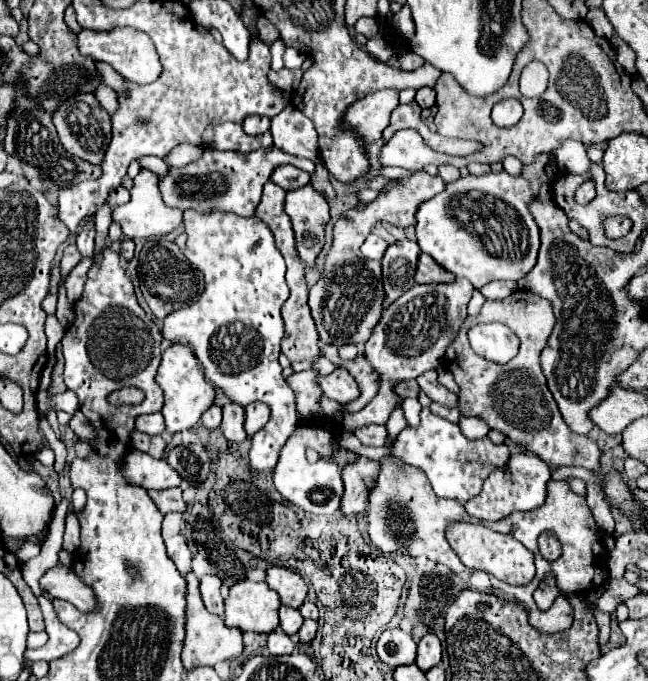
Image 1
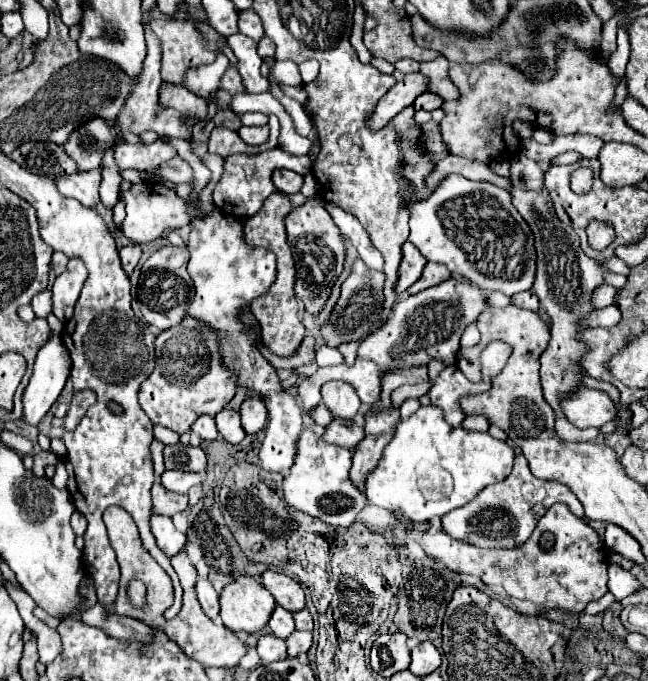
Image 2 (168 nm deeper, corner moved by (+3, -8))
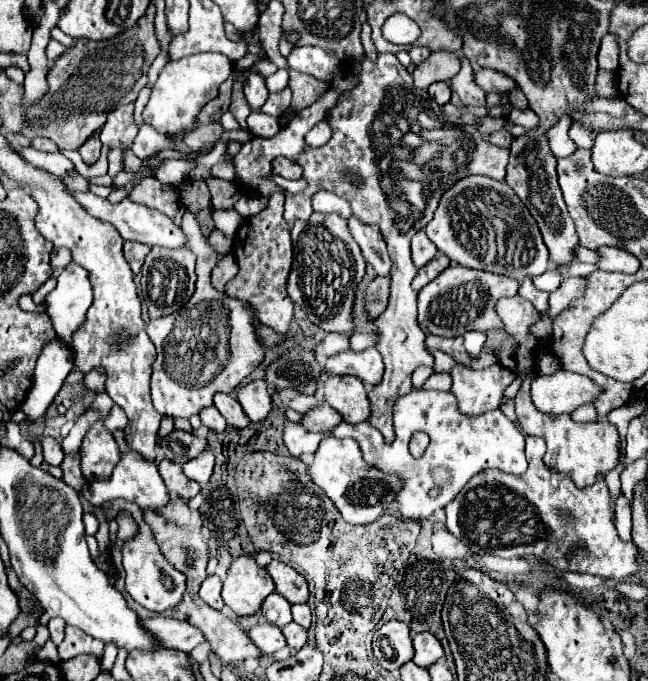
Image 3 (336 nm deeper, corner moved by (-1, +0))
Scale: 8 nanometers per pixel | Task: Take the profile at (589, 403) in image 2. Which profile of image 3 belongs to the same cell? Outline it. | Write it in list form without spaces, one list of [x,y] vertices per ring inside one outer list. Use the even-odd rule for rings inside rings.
[[[567,370],[551,376],[539,374],[531,382],[531,402],[545,414],[571,414],[581,404],[593,402],[599,392],[591,378]]]

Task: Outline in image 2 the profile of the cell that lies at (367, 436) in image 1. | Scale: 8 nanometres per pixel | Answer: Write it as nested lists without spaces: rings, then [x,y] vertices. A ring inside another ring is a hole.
[[[335,418],[329,426],[327,426],[327,432],[323,436],[323,440],[327,440],[329,444],[337,444],[337,446],[343,446],[347,450],[355,450],[359,440],[363,440],[365,436],[365,430],[361,426],[357,426],[355,422],[347,422],[347,420],[341,420],[341,418]]]

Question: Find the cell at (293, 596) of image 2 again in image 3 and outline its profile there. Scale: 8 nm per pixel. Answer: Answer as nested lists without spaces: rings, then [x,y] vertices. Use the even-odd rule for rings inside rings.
[[[271,560],[267,570],[275,582],[275,590],[281,596],[285,596],[291,604],[307,604],[309,586],[307,586],[307,580],[297,570],[293,570],[291,566],[279,560]]]

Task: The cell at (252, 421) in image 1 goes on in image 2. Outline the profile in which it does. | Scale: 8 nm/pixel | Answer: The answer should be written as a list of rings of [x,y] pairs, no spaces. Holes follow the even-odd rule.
[[[259,396],[247,398],[243,402],[239,414],[241,414],[241,424],[243,424],[247,434],[259,432],[267,422],[267,408],[265,408],[265,404],[263,404],[263,400]]]

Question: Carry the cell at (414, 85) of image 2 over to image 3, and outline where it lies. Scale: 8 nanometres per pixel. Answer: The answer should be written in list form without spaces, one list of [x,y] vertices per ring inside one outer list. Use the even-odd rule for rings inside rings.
[[[431,52],[431,56],[421,62],[415,72],[415,88],[429,88],[433,82],[449,82],[451,76],[455,76],[461,68],[461,56],[457,52]]]

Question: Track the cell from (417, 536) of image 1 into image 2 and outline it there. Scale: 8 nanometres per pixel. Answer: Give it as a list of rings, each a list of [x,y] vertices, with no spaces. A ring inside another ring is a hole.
[[[553,504],[539,520],[527,544],[511,550],[475,548],[447,536],[447,532],[443,532],[441,528],[437,532],[431,532],[431,522],[415,524],[413,520],[407,520],[407,516],[403,516],[401,512],[393,512],[393,516],[397,520],[395,534],[405,544],[417,542],[429,558],[443,562],[449,570],[459,574],[475,574],[489,586],[503,586],[503,590],[511,598],[529,600],[537,606],[553,606],[569,614],[581,614],[587,602],[597,600],[607,592],[609,558],[605,544],[589,524],[585,524],[567,508],[567,504]],[[543,532],[551,532],[555,536],[555,544],[547,552],[539,548],[539,538]]]

